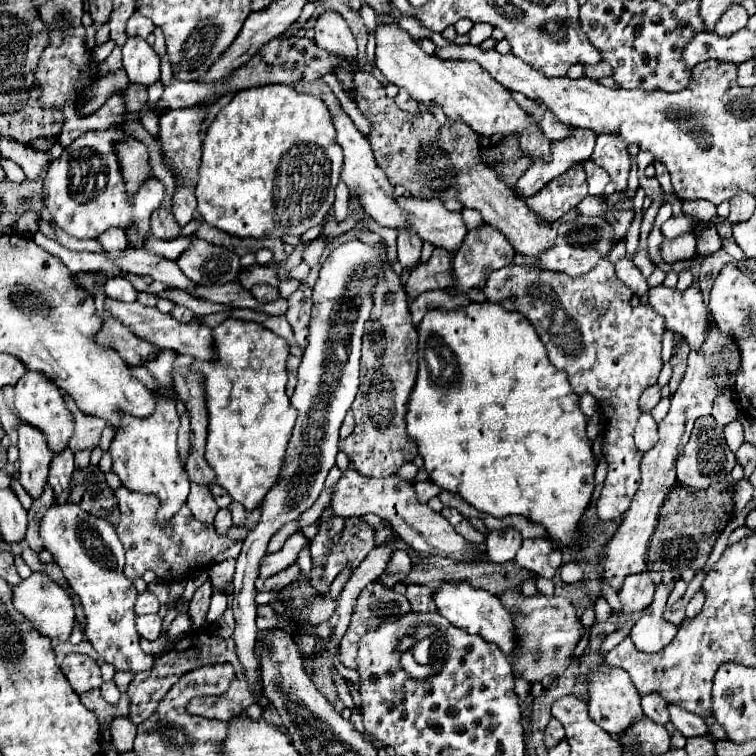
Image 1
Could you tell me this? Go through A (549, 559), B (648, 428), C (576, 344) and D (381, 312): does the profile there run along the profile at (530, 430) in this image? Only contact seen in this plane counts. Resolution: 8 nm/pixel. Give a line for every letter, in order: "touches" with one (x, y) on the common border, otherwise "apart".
A: touches (552, 545)
B: apart
C: touches (540, 340)
D: touches (411, 392)

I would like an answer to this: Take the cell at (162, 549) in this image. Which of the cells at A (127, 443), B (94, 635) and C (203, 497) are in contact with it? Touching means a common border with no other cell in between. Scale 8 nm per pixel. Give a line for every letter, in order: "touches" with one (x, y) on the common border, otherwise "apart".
A: touches (158, 507)
B: touches (125, 555)
C: touches (195, 516)

